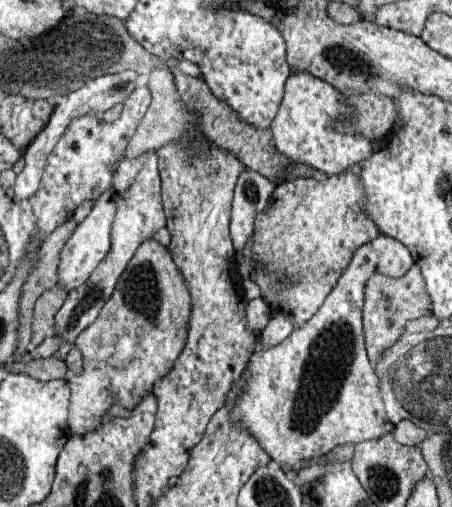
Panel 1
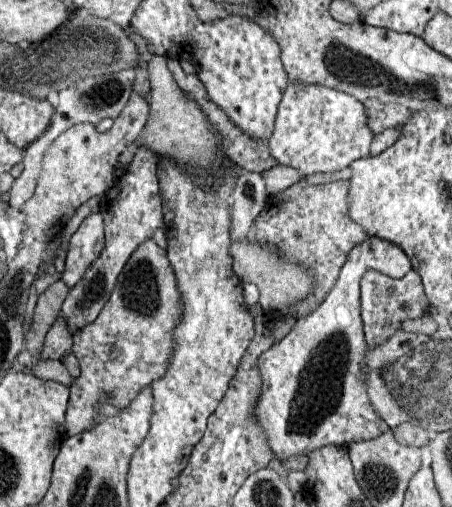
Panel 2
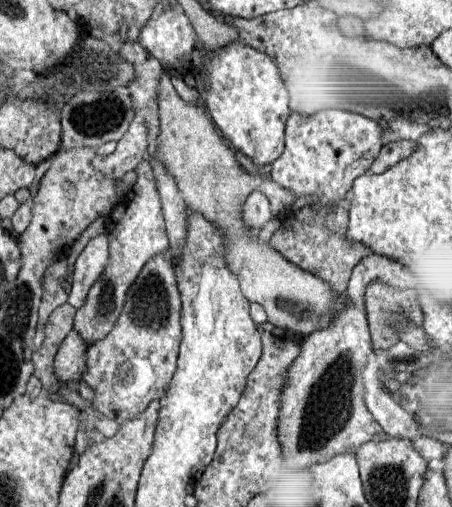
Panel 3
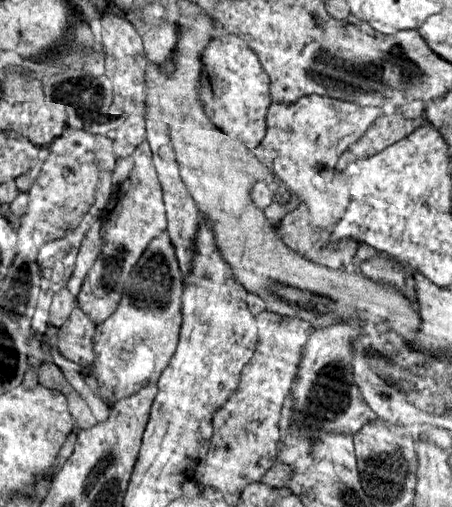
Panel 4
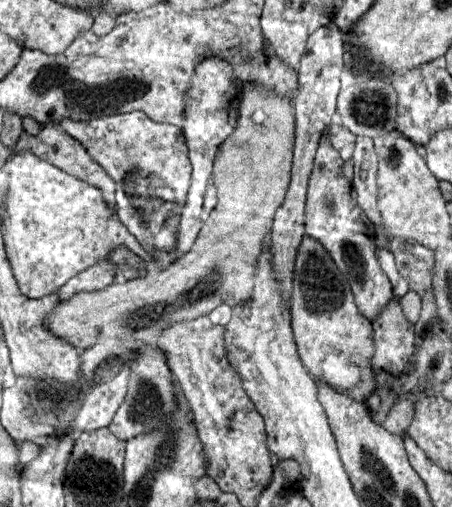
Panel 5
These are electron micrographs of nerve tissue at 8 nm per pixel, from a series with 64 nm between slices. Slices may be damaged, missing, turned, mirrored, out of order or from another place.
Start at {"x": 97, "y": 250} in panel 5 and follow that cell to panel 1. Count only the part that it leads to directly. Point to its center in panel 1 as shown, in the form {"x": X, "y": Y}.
{"x": 424, "y": 188}

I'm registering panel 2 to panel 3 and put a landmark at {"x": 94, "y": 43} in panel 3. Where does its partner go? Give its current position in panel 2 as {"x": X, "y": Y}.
{"x": 89, "y": 24}

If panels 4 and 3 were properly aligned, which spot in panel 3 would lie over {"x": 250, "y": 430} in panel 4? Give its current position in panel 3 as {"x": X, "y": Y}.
{"x": 251, "y": 443}

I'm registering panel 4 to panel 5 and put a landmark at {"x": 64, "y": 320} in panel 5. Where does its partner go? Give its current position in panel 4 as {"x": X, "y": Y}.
{"x": 407, "y": 307}

